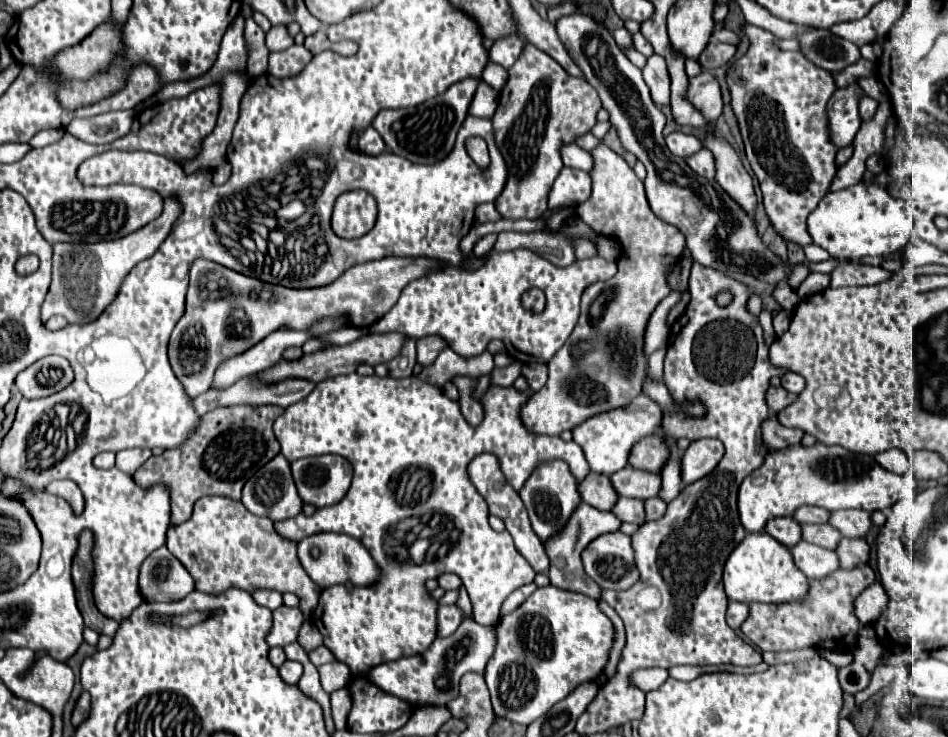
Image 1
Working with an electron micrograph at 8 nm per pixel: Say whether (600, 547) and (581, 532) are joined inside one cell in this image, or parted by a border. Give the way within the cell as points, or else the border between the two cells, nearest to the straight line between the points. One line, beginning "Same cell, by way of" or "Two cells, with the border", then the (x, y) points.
Two cells, with the border (602, 589), (585, 572), (582, 563), (582, 553), (595, 538), (603, 534), (620, 531)

